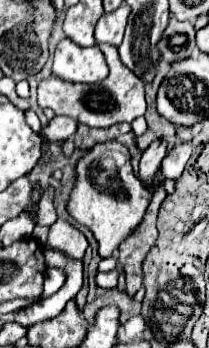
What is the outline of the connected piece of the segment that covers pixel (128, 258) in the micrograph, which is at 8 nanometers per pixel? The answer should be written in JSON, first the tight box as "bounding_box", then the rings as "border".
{"bounding_box":[119,176,165,296],"border":[[[159,176],[159,184],[157,190],[147,206],[147,212],[141,220],[141,224],[133,230],[133,234],[129,238],[125,238],[119,246],[119,264],[123,264],[125,270],[125,278],[127,278],[127,294],[133,296],[139,288],[141,288],[141,262],[147,254],[147,250],[151,248],[151,244],[157,240],[157,210],[161,206],[161,202],[165,200],[165,188],[163,188],[163,176]]]}

